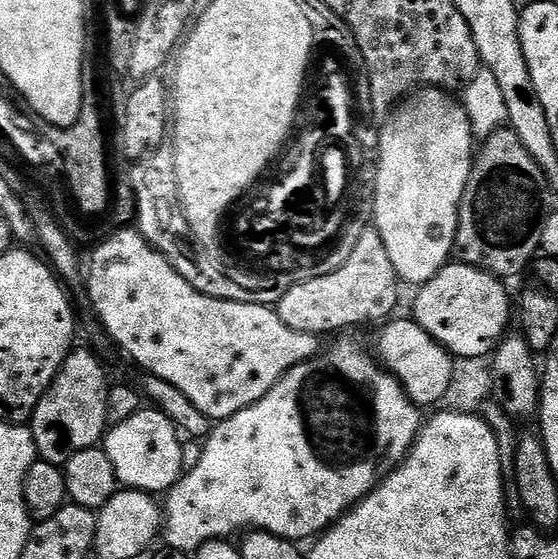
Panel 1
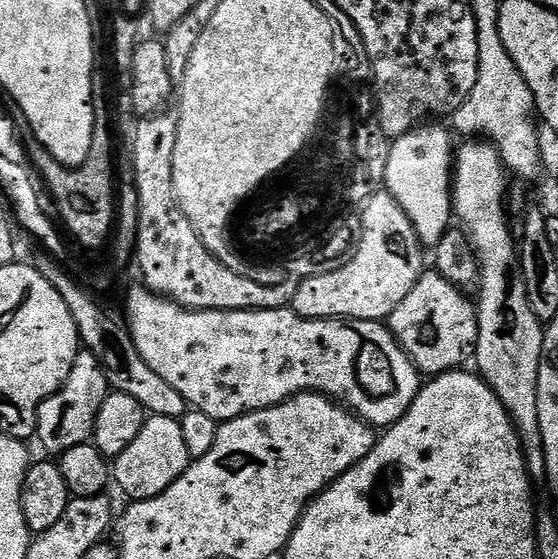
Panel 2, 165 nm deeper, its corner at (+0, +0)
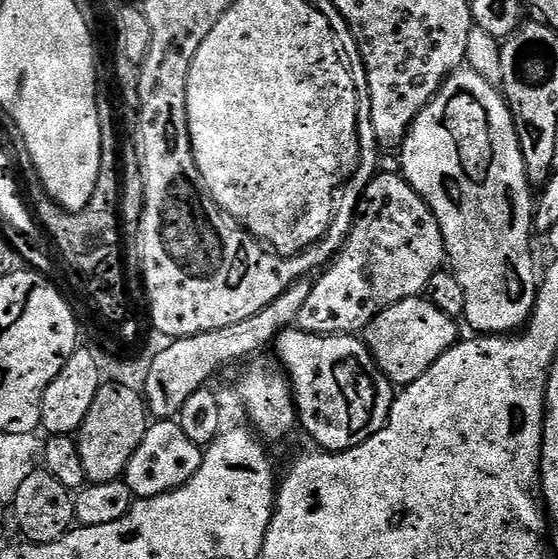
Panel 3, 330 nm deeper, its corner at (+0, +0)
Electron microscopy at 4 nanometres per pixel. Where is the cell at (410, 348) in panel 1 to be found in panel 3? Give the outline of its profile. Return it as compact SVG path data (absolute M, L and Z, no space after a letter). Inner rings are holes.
M295 326L285 329L274 341L275 359L284 365L285 372L292 382L292 395L296 406L298 424L308 431L317 449L325 452L345 452L366 442L388 420L394 399L394 385L376 365L367 344L359 335L319 336L302 331Z

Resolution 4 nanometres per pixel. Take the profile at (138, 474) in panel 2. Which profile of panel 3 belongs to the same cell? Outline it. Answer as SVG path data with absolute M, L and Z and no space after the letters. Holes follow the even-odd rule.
M175 419L156 420L149 423L146 434L134 450L122 479L130 486L133 497L145 500L161 496L182 487L198 470L204 461L202 448L186 438Z

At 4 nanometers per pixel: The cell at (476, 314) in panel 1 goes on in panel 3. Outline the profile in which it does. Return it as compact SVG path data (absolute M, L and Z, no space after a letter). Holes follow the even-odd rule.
M423 295L411 296L382 310L373 318L362 333L370 354L394 386L413 384L446 350L450 350L461 339L462 333L453 317L442 314L438 306L431 304Z

